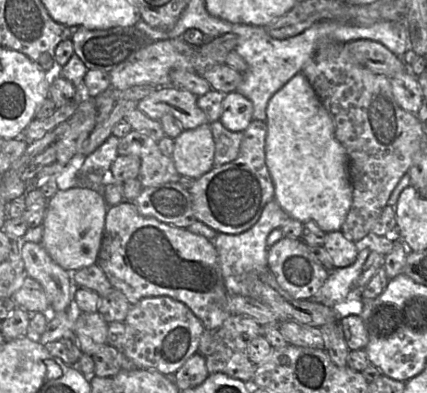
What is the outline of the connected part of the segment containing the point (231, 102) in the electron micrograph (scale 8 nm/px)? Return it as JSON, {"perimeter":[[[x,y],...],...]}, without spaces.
{"perimeter":[[[236,91],[227,93],[222,102],[220,116],[223,126],[232,132],[244,132],[252,120],[252,102]]]}

